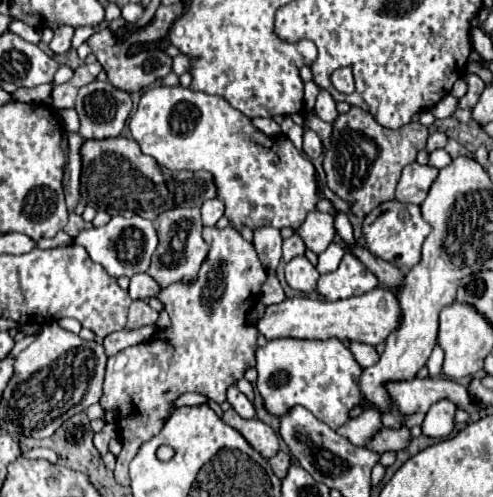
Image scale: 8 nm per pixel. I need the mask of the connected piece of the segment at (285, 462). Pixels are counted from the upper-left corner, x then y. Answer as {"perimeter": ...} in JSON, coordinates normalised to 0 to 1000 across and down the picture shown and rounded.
{"perimeter":[[[566,907],[558,920],[546,924],[546,936],[554,940],[554,952],[574,964],[582,956],[582,944],[590,936],[590,911],[578,911],[578,907]]]}

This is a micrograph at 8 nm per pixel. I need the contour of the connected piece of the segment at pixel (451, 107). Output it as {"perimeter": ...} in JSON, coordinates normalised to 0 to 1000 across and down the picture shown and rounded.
{"perimeter":[[[915,189],[903,191],[903,195],[899,195],[899,199],[895,199],[895,203],[890,203],[874,223],[884,237],[915,235],[929,217],[929,203],[931,199]]]}

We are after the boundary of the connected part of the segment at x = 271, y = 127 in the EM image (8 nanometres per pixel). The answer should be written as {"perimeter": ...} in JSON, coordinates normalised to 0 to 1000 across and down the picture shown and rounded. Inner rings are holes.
{"perimeter":[[[519,235],[509,239],[513,254],[519,260],[529,260],[538,272],[566,272],[570,268],[570,260],[566,260],[566,252],[554,241],[554,237],[531,237]]]}

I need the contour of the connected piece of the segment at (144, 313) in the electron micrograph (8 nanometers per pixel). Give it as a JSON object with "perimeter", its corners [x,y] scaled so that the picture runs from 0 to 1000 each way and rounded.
{"perimeter":[[[270,606],[258,630],[258,654],[254,662],[282,662],[290,654],[314,654],[318,646],[318,626],[310,626],[298,606]]]}

